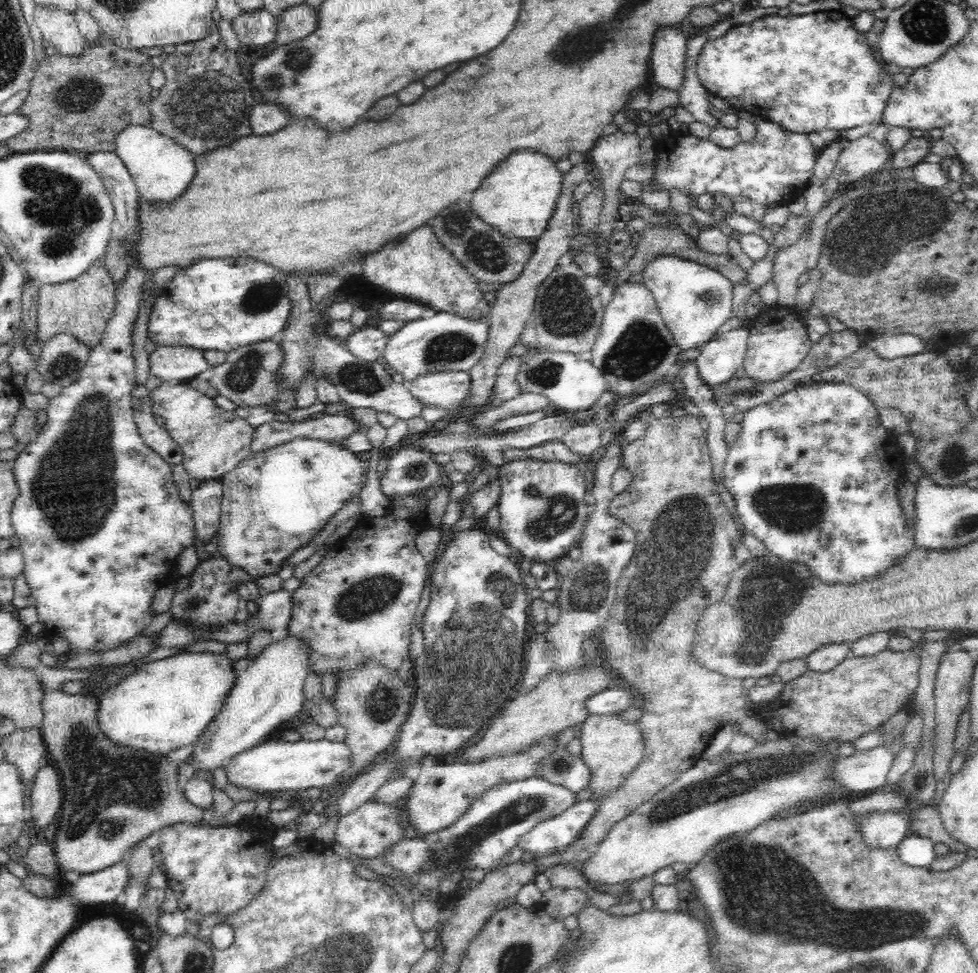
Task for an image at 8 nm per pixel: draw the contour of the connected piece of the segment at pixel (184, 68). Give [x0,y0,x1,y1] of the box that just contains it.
[150,29,262,155]

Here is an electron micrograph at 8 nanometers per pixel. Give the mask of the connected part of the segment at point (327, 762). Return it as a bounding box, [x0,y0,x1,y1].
[226,740,352,793]

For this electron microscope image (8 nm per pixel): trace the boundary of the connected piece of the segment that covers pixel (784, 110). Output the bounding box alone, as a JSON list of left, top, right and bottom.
[695,10,895,135]

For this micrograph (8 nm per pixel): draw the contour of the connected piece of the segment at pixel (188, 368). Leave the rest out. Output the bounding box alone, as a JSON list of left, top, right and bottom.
[149,343,208,384]

